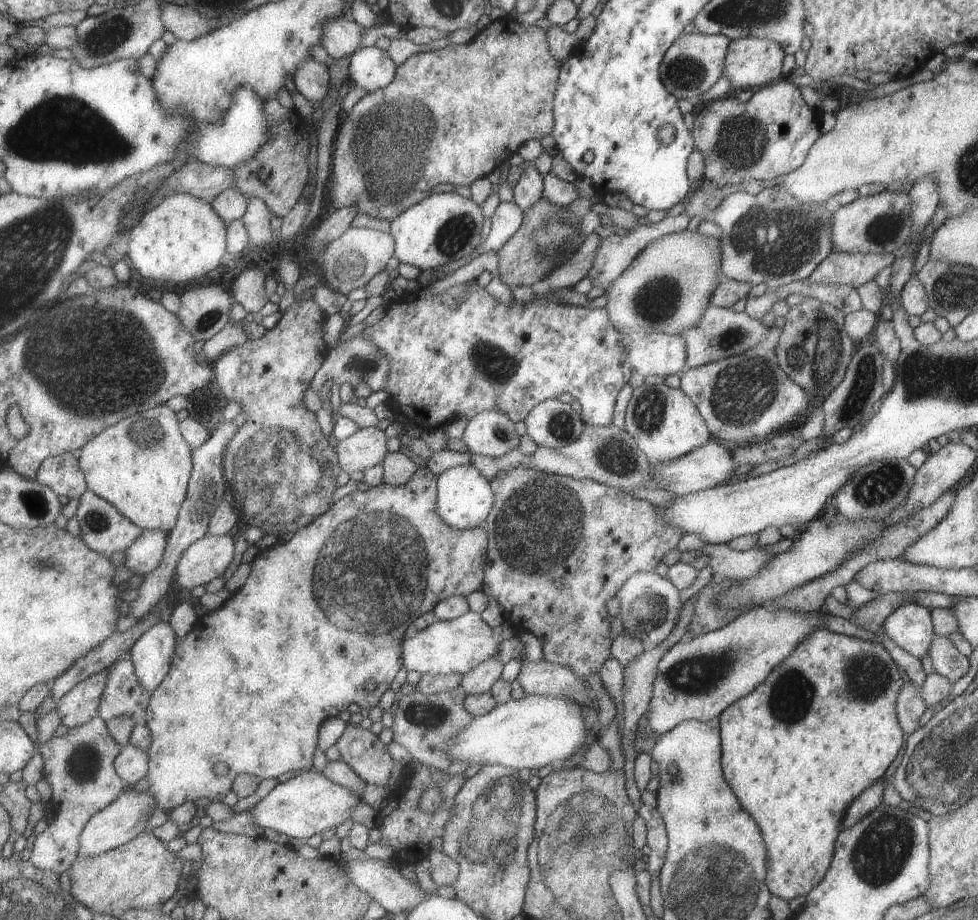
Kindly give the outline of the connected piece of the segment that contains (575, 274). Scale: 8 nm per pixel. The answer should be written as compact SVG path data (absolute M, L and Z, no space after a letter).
M594 231L586 237L586 244L577 252L573 259L559 267L549 277L552 289L575 287L580 280L589 276L595 262L596 251L600 248L602 238Z

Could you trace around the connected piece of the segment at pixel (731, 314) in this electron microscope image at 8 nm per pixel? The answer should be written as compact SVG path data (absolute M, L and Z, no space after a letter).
M711 304L700 322L681 334L687 344L685 369L690 370L746 352L761 343L768 333L769 328L762 323L762 319L752 318L745 312L734 312L730 307L715 307Z

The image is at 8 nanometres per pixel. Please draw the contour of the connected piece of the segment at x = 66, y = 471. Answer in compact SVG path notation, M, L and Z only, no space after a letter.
M70 452L50 457L42 465L37 479L54 487L60 496L68 499L81 499L89 491L89 482L78 453Z

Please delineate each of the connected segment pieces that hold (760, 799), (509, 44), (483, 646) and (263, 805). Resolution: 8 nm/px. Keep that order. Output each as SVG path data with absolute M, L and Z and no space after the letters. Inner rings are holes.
M826 628L814 631L799 643L794 652L787 656L750 694L727 706L719 716L721 724L721 765L726 782L742 803L742 807L758 823L767 848L766 882L772 895L790 901L796 896L806 896L829 870L835 851L835 842L843 826L848 807L855 798L876 781L884 777L884 772L902 748L905 732L897 717L897 698L904 682L900 670L888 649L879 641L866 641L862 638L828 631ZM826 702L838 702L836 720L826 724Z
M512 16L492 22L490 26L479 32L476 38L465 45L450 44L439 51L414 53L403 65L399 66L396 80L390 86L368 93L353 107L350 113L339 111L337 127L339 127L339 122L343 124L338 132L337 149L335 159L333 160L334 179L332 182L329 181L333 208L337 211L348 206L357 205L360 208L359 214L369 214L388 226L407 210L430 198L436 186L450 183L459 187L471 187L478 179L488 177L496 168L503 167L506 162L518 160L518 152L527 142L534 139L544 140L546 136L553 135L557 129L555 108L562 69L563 64L561 60L556 58L551 49L548 31L535 25L528 26Z
M470 611L453 621L436 621L426 630L408 633L405 640L405 662L409 670L417 670L422 675L449 675L460 673L466 676L471 670L494 657L500 658L502 648L499 631L492 628L483 614Z
M303 771L294 779L279 783L268 796L250 810L254 822L265 828L272 828L290 838L311 839L332 828L344 826L354 818L354 812L364 799L352 788L342 786L328 778L322 771Z

